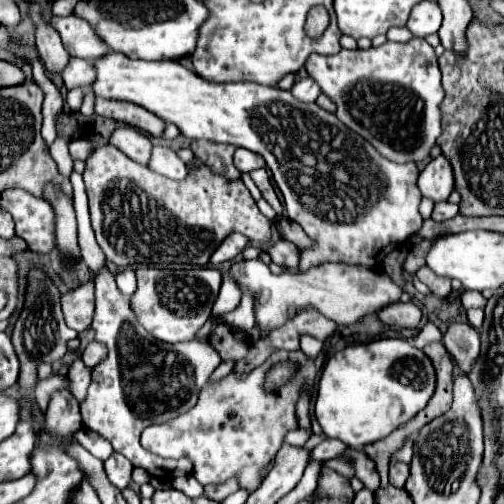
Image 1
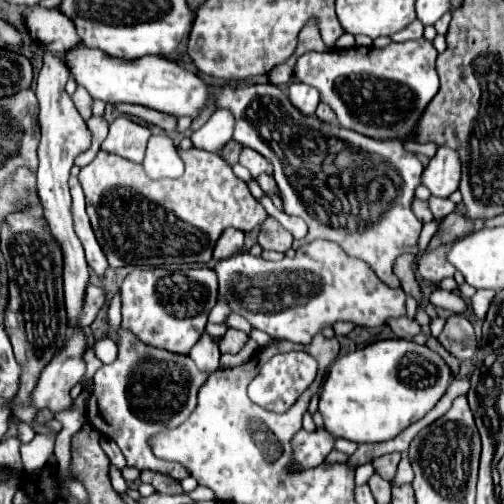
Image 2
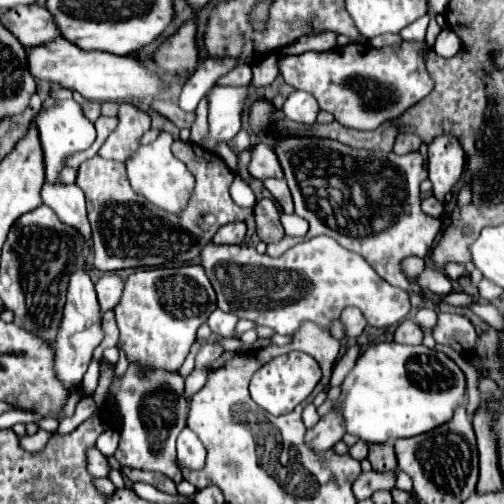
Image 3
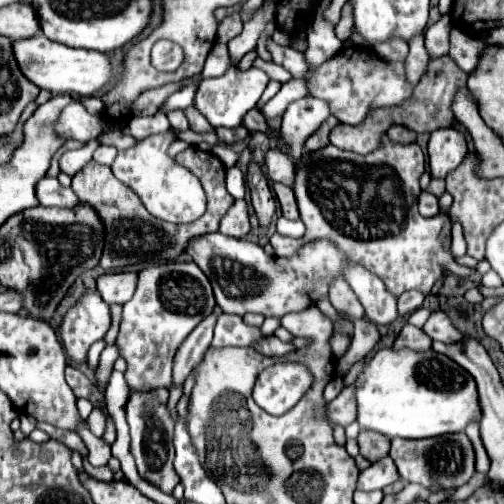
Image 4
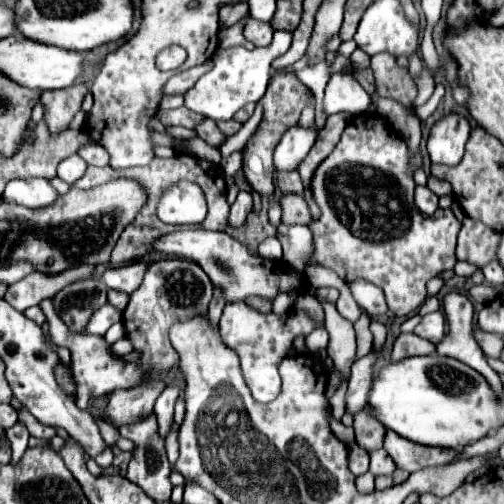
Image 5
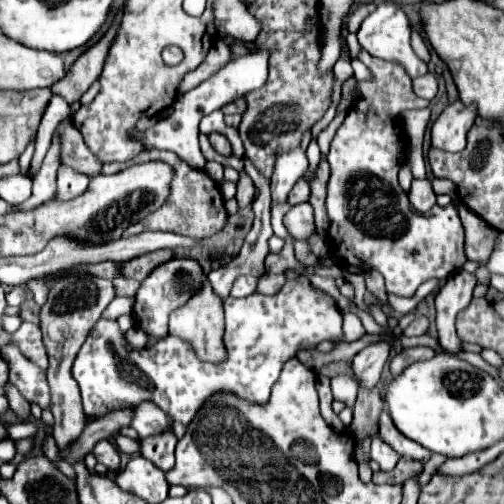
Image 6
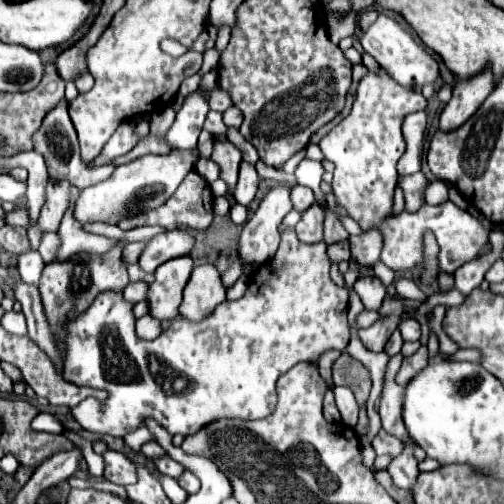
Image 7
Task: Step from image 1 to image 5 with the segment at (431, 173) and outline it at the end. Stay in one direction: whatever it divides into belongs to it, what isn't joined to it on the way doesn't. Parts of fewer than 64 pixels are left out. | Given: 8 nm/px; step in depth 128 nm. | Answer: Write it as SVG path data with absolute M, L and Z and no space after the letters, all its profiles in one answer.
M460 114L444 116L440 122L436 122L432 126L430 136L428 136L428 154L430 154L432 164L446 164L446 166L460 164L468 138L470 138L470 124L464 116L460 116Z

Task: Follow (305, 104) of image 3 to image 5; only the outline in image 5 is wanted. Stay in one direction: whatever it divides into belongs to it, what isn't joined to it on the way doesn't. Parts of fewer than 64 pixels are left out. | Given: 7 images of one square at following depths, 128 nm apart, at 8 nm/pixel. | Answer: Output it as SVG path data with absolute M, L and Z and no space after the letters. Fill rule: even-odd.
M334 74L324 92L324 114L348 112L352 116L364 112L370 104L368 92L352 74ZM300 122L294 124L278 142L274 150L274 168L276 170L296 170L304 156L310 152L312 144L316 142L318 126L302 126Z

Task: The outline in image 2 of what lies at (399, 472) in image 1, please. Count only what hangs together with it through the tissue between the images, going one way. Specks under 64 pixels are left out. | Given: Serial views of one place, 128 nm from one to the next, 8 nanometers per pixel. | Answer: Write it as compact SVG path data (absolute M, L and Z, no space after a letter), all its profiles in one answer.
M394 452L394 454L386 454L386 456L376 458L372 464L374 464L376 472L378 472L384 480L392 482L394 476L396 476L396 470L398 470L398 462L400 462L400 454Z

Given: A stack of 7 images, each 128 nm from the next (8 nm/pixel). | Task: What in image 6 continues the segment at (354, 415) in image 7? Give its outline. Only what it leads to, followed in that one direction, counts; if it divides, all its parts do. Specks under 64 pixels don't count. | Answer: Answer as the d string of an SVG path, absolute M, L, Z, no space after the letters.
M342 372L342 374L332 378L332 394L334 394L336 400L340 400L340 402L344 402L346 406L352 408L354 402L356 402L358 384L348 372Z

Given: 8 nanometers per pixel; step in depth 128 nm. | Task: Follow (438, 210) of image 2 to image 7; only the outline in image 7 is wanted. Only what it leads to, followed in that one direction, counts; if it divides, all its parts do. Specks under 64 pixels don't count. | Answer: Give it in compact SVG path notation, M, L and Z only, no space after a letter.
M416 172L416 174L400 178L400 186L404 190L406 210L408 212L418 212L424 206L424 192L426 192L428 184L430 182L422 172Z

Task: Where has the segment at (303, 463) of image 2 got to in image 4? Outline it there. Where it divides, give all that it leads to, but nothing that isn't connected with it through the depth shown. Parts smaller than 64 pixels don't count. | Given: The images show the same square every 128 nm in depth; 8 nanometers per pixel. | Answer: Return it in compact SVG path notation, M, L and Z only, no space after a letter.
M346 386L332 402L326 404L326 420L330 426L348 426L356 420L356 400L352 386Z

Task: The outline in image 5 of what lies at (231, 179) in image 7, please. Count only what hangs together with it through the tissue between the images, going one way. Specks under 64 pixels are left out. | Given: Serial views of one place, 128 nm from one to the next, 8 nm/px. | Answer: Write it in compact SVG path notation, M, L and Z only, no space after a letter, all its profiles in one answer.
M202 120L198 126L196 126L196 134L206 142L206 144L210 144L210 146L220 146L222 142L224 142L224 136L222 136L222 132L218 130L218 126L216 126L216 122L214 120Z

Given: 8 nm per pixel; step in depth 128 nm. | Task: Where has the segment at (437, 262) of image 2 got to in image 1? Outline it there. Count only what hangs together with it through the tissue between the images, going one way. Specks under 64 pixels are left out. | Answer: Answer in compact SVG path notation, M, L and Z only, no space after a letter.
M424 266L418 270L418 278L420 278L422 282L426 282L428 288L430 288L430 292L432 292L434 296L438 296L438 298L446 298L448 292L452 290L452 288L450 288L450 280L438 278L434 272L428 272L428 268L424 268Z

